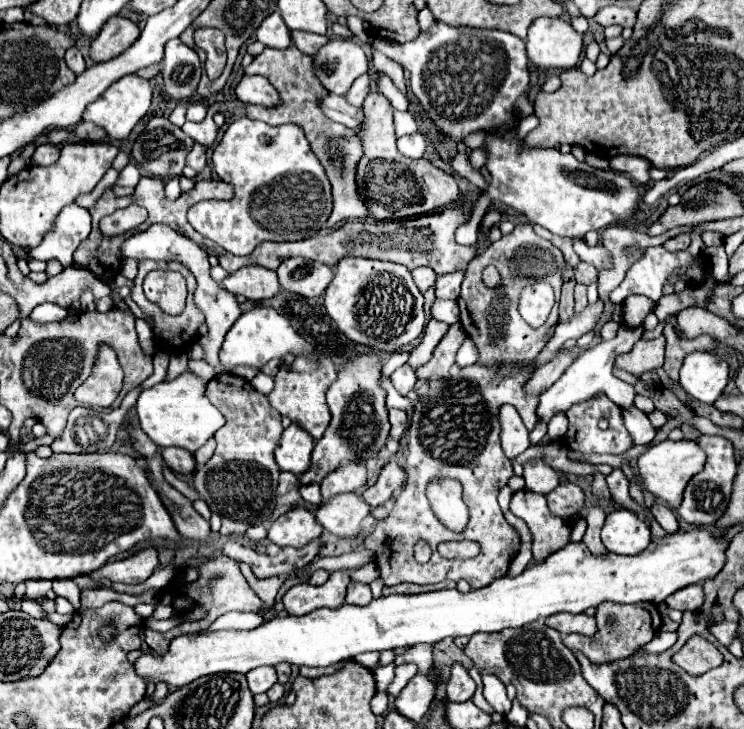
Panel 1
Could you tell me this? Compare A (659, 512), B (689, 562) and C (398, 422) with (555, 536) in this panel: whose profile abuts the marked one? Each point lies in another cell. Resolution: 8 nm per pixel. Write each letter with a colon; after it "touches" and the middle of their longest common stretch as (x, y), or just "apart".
A: apart
B: touches (553, 552)
C: apart

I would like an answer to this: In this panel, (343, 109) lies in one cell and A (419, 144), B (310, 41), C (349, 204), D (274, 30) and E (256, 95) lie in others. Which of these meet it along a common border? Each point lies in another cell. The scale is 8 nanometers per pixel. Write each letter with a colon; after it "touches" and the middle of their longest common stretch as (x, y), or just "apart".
A: apart
B: apart
C: touches (328, 117)
D: apart
E: apart

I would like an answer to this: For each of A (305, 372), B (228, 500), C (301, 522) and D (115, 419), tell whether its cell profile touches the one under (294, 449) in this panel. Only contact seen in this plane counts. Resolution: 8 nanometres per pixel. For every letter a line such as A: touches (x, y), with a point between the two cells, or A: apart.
A: touches (304, 429)
B: touches (274, 451)
C: apart
D: apart

